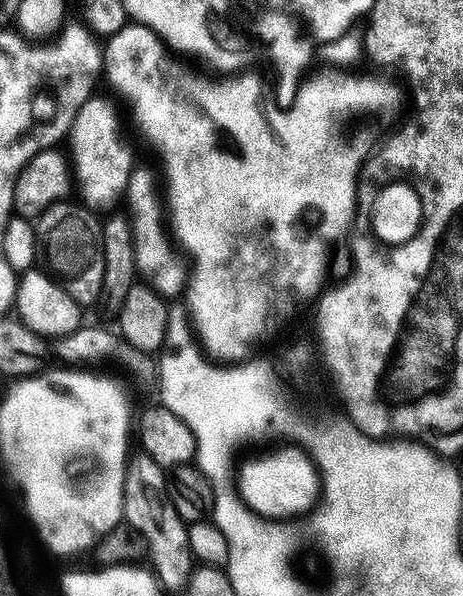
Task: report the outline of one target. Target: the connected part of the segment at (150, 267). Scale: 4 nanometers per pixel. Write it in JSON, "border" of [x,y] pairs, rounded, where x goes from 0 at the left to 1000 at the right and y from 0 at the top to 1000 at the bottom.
{"border":[[[305,280],[289,282],[285,294],[279,297],[279,314],[274,319],[274,339],[279,337],[281,347],[287,349],[287,357],[283,356],[283,369],[287,374],[287,399],[292,401],[292,431],[296,435],[296,455],[298,455],[298,460],[302,460],[302,463],[307,466],[313,466],[315,470],[324,471],[324,477],[330,480],[333,485],[339,487],[341,492],[371,498],[369,495],[374,495],[378,492],[397,493],[402,490],[402,485],[404,485],[404,445],[402,445],[402,451],[400,451],[397,441],[391,440],[387,433],[382,433],[380,424],[374,421],[374,418],[356,394],[356,388],[348,378],[348,351],[350,351],[350,357],[352,357],[352,347],[350,347],[350,342],[346,347],[346,344],[339,341],[339,327],[335,324],[337,317],[339,317],[339,314],[330,307],[330,290],[326,285],[305,284]]]}

